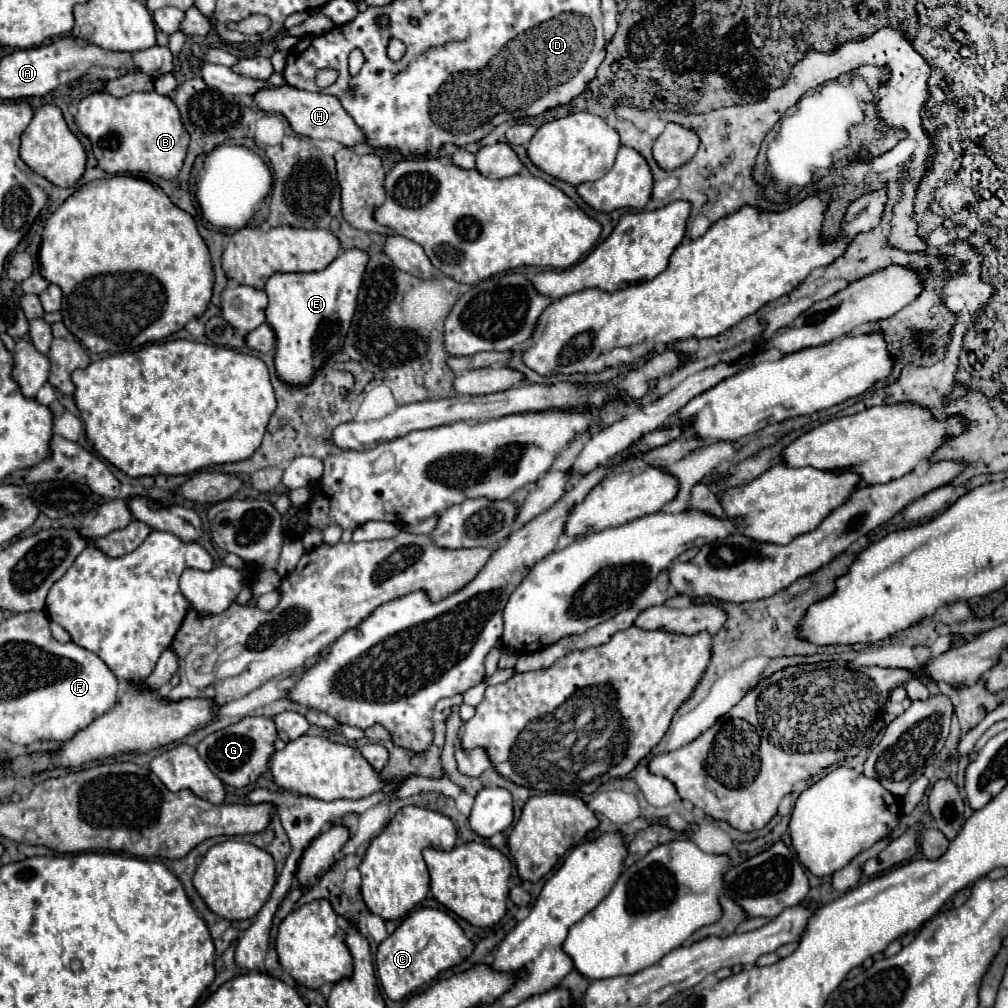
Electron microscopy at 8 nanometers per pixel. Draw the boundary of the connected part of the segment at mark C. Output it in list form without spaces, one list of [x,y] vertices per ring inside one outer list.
[[[415,908],[397,930],[379,944],[375,954],[377,974],[383,990],[391,1000],[401,1000],[407,994],[419,990],[437,978],[439,972],[459,964],[473,952],[473,942],[463,934],[461,926],[443,910],[437,908]]]

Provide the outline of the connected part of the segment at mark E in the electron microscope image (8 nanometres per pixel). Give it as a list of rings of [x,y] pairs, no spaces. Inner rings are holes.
[[[359,248],[343,250],[325,270],[307,274],[273,274],[265,292],[269,306],[265,310],[267,322],[277,336],[275,368],[277,376],[287,384],[305,384],[323,366],[323,362],[341,348],[355,314],[355,302],[361,278],[367,266],[367,252]]]

